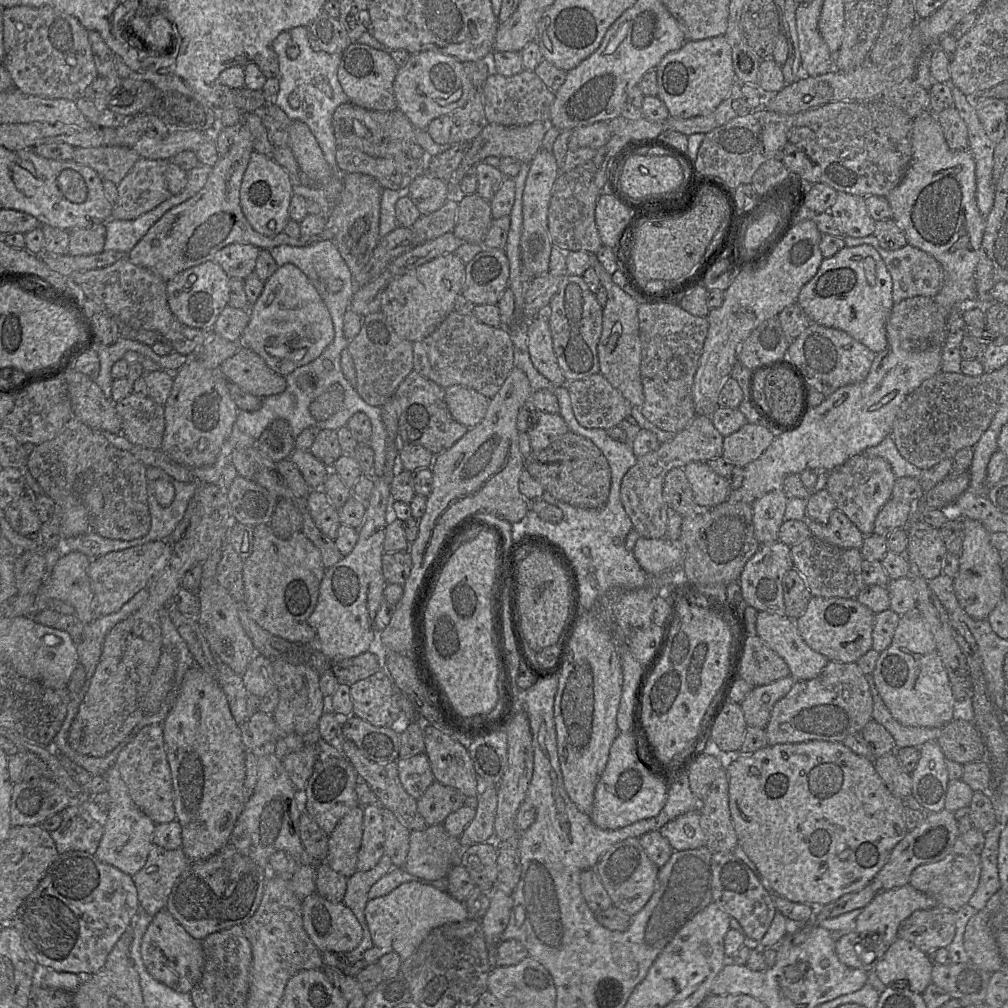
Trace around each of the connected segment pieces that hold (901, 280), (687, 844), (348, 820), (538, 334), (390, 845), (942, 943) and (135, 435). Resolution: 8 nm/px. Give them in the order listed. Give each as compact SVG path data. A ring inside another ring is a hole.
M873 234L863 238L845 236L844 241L847 247L856 247L863 244L871 245L879 253L892 277L894 304L916 296L934 298L943 286L944 271L941 264L928 253L910 244L895 251L887 251L880 246Z
M698 810L677 816L659 831L674 851L705 848L705 835Z
M363 807L347 812L328 835L325 862L341 875L350 877L357 871L363 835Z
M547 310L529 322L527 337L534 367L553 384L553 387L565 385L566 379L553 349Z
M382 808L385 830L385 854L393 867L403 867L410 845L410 830L389 809Z
M940 906L916 910L899 925L897 937L910 941L923 952L947 948L955 935L955 912Z
M134 392L115 402L121 434L132 444L160 449L164 430L164 407L149 396Z

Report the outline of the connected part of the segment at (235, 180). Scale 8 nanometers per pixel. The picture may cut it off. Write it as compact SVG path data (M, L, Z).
M246 124L236 125L238 133L229 151L212 167L203 188L191 198L170 208L126 254L128 260L159 275L165 282L192 266L213 260L215 253L231 243L250 243L260 249L271 249L282 244L306 246L316 243L313 237L290 237L281 232L265 236L252 228L240 206L240 187L254 151L252 135Z

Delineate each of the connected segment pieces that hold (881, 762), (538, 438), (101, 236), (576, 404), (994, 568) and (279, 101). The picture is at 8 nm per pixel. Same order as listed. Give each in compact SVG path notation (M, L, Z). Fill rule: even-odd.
M895 752L875 757L873 762L876 772L894 796L904 799L911 795L910 773L901 766Z
M538 411L538 421L528 431L532 451L544 450L568 431L569 427L560 414Z
M105 223L93 224L69 231L67 253L70 255L91 255L104 250L106 237Z
M599 372L567 382L577 421L587 428L608 430L631 415L633 405Z
M964 518L964 541L958 556L959 571L953 578L955 596L960 607L972 618L986 619L1003 599L1000 552L991 544L990 533L978 521Z
M298 26L289 31L281 32L272 42L271 47L277 54L279 61L279 91L273 102L292 121L301 121L309 127L326 161L332 168L332 174L345 174L336 164L335 152L337 150L337 143L332 126L332 117L335 109L339 105L349 102L337 76L342 54L313 51L309 43L308 33L309 30L306 26ZM291 39L300 49L300 54L296 59L290 59L286 53L288 42Z

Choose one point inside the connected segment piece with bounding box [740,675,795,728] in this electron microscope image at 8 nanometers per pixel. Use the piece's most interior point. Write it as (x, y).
(757, 706)

